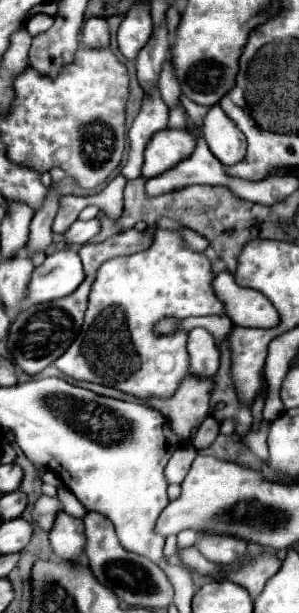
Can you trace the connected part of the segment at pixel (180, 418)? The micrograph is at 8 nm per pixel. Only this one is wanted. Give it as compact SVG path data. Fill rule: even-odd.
M190 372L178 384L178 390L170 400L148 398L146 402L170 418L172 428L182 440L192 440L198 426L204 422L210 408L210 394L214 390L212 378L192 376Z

